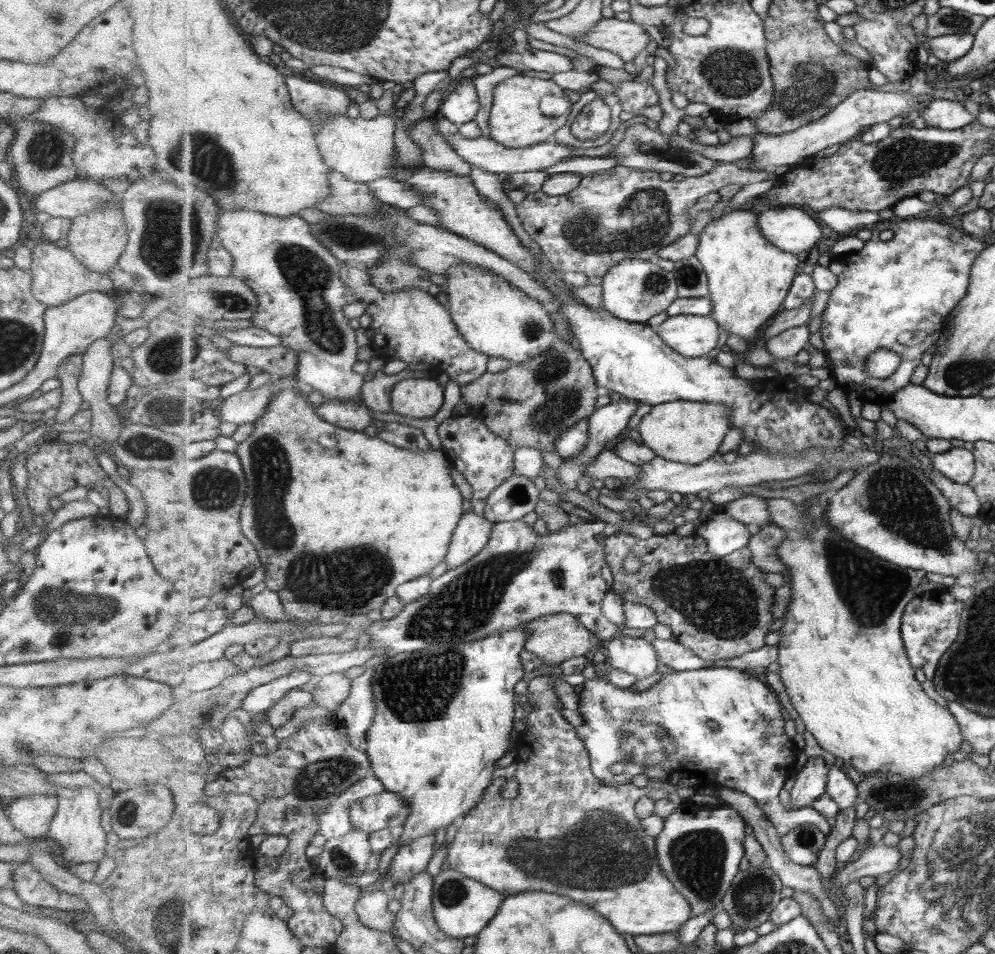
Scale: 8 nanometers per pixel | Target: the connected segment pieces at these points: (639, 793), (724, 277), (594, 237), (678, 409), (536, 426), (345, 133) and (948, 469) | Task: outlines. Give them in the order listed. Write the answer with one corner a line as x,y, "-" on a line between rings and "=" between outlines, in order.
539,675
535,680
528,682
529,693
528,704
533,708
531,713
526,717
526,727
515,740
514,752
516,753
515,762
518,767
514,772
514,778
518,782
518,795
513,798
503,798
503,786
507,779
497,777
491,786
485,791
483,800
474,808
467,816
462,818
462,826
455,837
455,841
448,847
447,864
450,868
469,876
471,879
480,880
489,888
501,892
506,898
523,892
539,891
555,892
561,896
569,896
577,902
585,902
591,904
591,908
610,919
611,924
615,925
622,934
627,933
632,936
646,934
665,934
676,933
687,922
694,913
691,903
679,890
675,889
671,879
667,874
663,873
663,868
659,865
659,854
657,846
657,838
647,835
646,829
643,829
642,819
636,811
636,804
644,796
647,796
649,790
647,787
637,788
631,784
623,786
605,785
599,777
594,775
592,771
590,752
587,750
586,744
582,737
578,735
577,727
569,724
561,715
561,708
564,708
562,700
555,694
554,682
549,675
=
747,209
726,210
699,234
696,257
702,262
712,290
712,315
728,334
746,340
747,347
762,343
761,332
783,311
785,296
800,275
801,258
773,244
759,226
760,213
=
715,161
715,168
701,176
684,176
683,180
663,180
659,172
639,170
629,166
615,165
597,174
582,176
580,185
563,196
551,196
540,190
527,194
516,206
517,216
524,227
542,248
544,256
552,267
561,272
584,272
587,276
604,277
614,266
625,259
640,258
656,260
661,248
687,236
691,230
690,208
699,199
719,192
729,184
747,186
753,182
763,182
771,176
772,169
759,171
742,169
736,163
=
693,400
667,402
649,407
639,424
638,432
646,445
654,449
657,456
673,462
697,466
711,459
715,452
719,452
721,442
725,440
727,432
733,428
731,414
733,409
727,407
727,404
=
560,337
545,355
507,371
487,372
461,388
469,414
483,421
491,432
503,437
515,449
527,446
553,453
557,453
556,442
563,432
581,420
588,420
598,410
597,396
601,391
590,362
572,342
=
344,114
330,116
322,122
322,126
316,132
323,160
331,170
339,171
348,179
357,182
367,183
387,177
394,170
397,155
397,148
393,142
395,119
394,115
377,115
373,119
359,116
351,119
=
953,447
941,454
932,453
934,466
937,467
947,478
959,482
959,484
970,484
976,473
976,456
974,451
963,447

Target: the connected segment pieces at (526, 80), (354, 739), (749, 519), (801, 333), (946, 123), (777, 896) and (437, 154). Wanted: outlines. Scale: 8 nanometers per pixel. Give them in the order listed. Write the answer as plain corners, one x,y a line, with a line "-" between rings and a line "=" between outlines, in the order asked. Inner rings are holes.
517,74
504,80
495,89
490,137
507,148
516,149
553,141
556,132
571,120
573,106
569,91
553,80
=
368,668
352,681
347,700
339,706
336,721
348,730
351,742
358,747
368,747
368,730
373,724
377,703
372,685
375,669
=
748,495
719,506
718,511
727,513
754,529
772,523
772,514
767,499
761,496
=
806,325
790,328
764,341
763,347
777,359
795,358
797,354
803,351
803,348
809,346
811,332
=
937,97
924,109
922,118
927,126
943,130
957,130
976,120
973,108
966,102
=
766,862
761,867
750,866
749,869
739,872
731,883
731,889
725,894
721,908
731,916
731,922
735,932
754,930
763,922
770,920
771,914
782,903
781,890
784,888
782,878
=
435,117
422,120
407,133
423,149
424,166
471,178
471,164
459,157
447,137
439,132

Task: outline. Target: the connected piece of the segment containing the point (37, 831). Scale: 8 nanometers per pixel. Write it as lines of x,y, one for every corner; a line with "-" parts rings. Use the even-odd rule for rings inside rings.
21,796
4,803
9,823
25,838
40,840
47,833
56,811
56,796

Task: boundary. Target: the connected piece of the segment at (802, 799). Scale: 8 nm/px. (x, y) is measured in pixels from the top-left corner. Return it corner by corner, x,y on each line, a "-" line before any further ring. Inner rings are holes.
810,756
804,766
796,771
791,790
792,806
789,810
811,807
813,802
826,793
829,766
821,756

